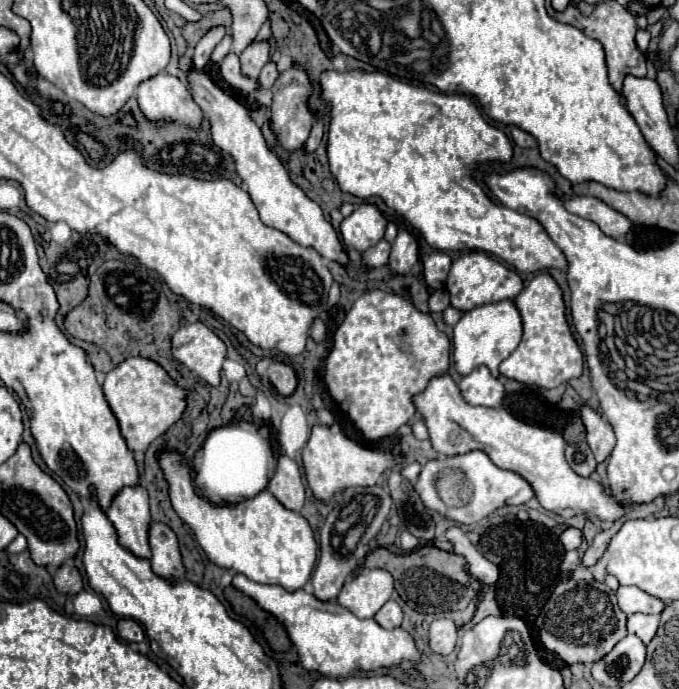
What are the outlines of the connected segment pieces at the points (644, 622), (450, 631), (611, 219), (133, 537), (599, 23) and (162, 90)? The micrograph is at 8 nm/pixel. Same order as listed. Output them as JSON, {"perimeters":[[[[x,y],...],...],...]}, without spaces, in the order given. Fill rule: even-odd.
{"perimeters":[[[[629,615],[627,631],[635,633],[645,645],[655,637],[659,627],[659,615]]],[[[437,619],[429,627],[429,647],[439,655],[449,655],[459,641],[459,629],[449,619]]],[[[571,197],[565,201],[567,209],[583,219],[591,219],[593,223],[599,225],[599,229],[615,239],[621,239],[627,235],[627,231],[631,229],[631,221],[615,211],[613,207],[609,207],[607,203],[603,203],[597,197]]],[[[139,483],[135,487],[123,487],[107,509],[109,521],[117,527],[117,535],[123,547],[129,547],[135,555],[149,559],[149,497],[147,489]]],[[[617,1],[597,3],[589,17],[581,15],[575,7],[567,7],[563,13],[557,13],[547,5],[547,11],[553,19],[557,19],[561,23],[567,23],[567,25],[573,25],[573,27],[579,27],[587,37],[597,39],[603,45],[605,59],[607,59],[607,69],[609,69],[609,83],[617,93],[623,91],[623,77],[625,75],[635,75],[635,77],[645,77],[647,75],[647,57],[635,45],[637,29],[647,27],[647,17],[645,15],[635,15],[629,9],[625,9],[623,5],[619,5]]],[[[165,71],[137,87],[137,101],[141,113],[153,123],[173,121],[187,129],[197,129],[203,119],[203,113],[185,83]]]]}

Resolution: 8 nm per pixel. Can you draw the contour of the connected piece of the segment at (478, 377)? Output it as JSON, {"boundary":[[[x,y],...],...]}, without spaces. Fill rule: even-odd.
{"boundary":[[[485,365],[477,367],[473,373],[465,375],[459,383],[463,399],[469,405],[483,407],[499,407],[505,397],[505,387],[499,379],[495,379]]]}

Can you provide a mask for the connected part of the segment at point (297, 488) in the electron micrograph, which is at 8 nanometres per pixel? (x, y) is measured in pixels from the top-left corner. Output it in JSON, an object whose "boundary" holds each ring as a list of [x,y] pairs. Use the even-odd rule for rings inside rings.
{"boundary":[[[281,455],[277,459],[277,467],[275,467],[275,473],[273,473],[267,489],[287,509],[301,511],[301,507],[305,503],[305,487],[303,487],[303,481],[301,481],[299,467],[293,459],[289,459],[285,455]]]}

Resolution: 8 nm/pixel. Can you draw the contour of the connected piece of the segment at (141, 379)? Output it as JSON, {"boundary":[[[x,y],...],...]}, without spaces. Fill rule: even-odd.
{"boundary":[[[129,357],[121,365],[117,365],[113,371],[105,375],[103,383],[105,399],[113,411],[113,415],[119,421],[121,435],[127,441],[127,447],[135,455],[135,463],[139,469],[139,475],[143,475],[143,459],[149,443],[153,443],[157,437],[161,437],[185,411],[185,391],[167,375],[167,371],[143,357]]]}

